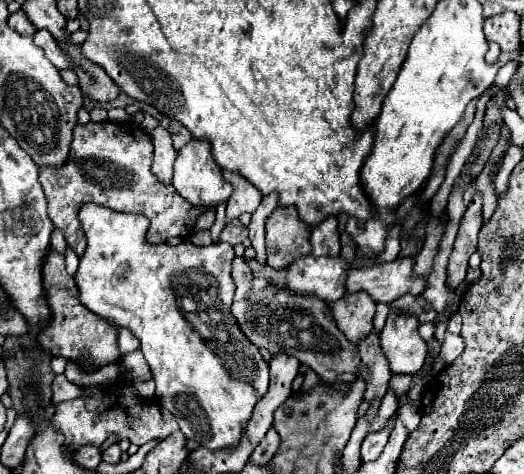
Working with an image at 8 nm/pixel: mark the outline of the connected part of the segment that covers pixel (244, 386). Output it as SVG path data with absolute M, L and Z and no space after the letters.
M83 204L79 222L87 238L85 254L79 258L79 268L73 276L81 304L105 316L117 328L129 328L139 338L141 352L157 384L157 400L177 418L185 438L197 440L209 450L235 446L255 404L267 392L269 366L263 362L259 350L245 340L229 312L235 292L231 278L233 246L227 242L217 242L207 248L191 242L181 242L179 246L149 244L145 238L149 228L145 216L117 212L97 204Z

